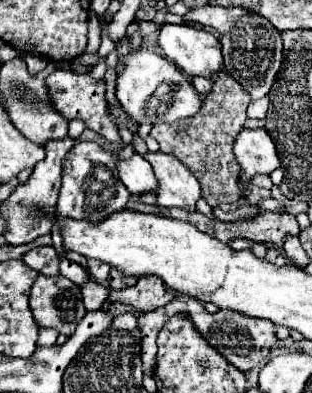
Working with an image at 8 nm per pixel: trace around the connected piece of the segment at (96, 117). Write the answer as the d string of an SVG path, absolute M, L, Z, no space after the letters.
M54 70L48 78L46 78L46 86L50 90L50 98L56 106L56 110L66 116L68 120L80 118L84 120L86 128L96 130L98 134L102 134L112 146L122 146L122 138L118 134L116 124L112 122L110 114L108 114L108 100L106 100L106 80L94 80L88 72L80 74L74 70Z

